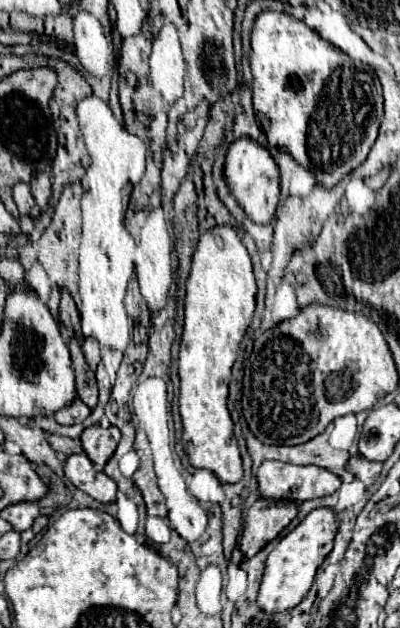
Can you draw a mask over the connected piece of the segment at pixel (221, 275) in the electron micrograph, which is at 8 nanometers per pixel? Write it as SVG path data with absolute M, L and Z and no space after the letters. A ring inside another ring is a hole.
M216 225L200 235L186 283L184 335L180 345L180 415L184 423L184 449L196 469L210 469L222 483L242 479L242 457L228 411L228 383L238 345L252 323L256 307L256 279L252 259L230 225Z

